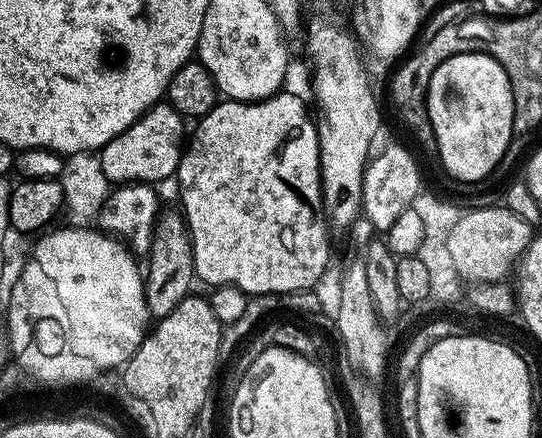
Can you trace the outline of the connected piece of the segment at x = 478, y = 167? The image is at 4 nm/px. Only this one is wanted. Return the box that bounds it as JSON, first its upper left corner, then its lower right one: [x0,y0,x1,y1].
[428,54,514,182]

